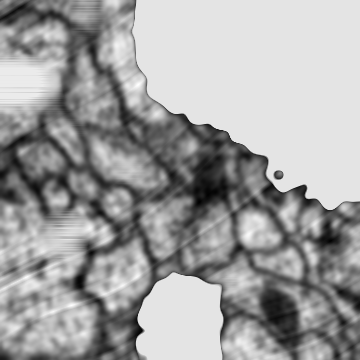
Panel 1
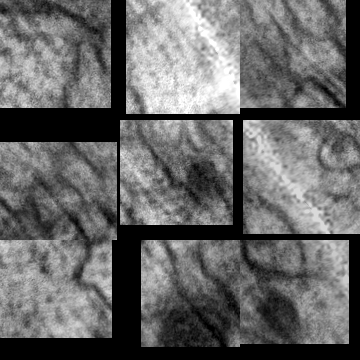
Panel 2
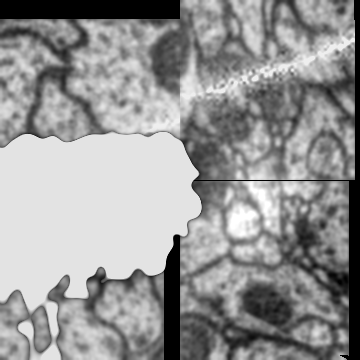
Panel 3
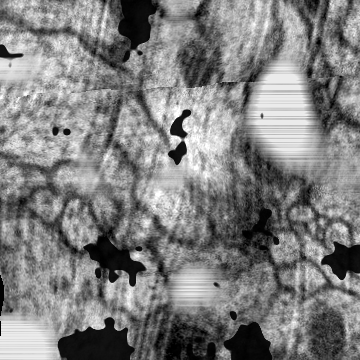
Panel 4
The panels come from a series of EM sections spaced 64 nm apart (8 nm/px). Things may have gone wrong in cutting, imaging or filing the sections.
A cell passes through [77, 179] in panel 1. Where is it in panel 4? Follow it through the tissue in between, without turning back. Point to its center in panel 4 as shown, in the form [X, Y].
[105, 212]

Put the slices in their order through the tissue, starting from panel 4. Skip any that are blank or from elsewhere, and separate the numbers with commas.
4, 3, 2, 1

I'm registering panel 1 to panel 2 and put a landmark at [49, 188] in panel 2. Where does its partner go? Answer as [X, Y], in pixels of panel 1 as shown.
[34, 147]

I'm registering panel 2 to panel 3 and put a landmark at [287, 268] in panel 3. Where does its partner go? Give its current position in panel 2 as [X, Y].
[309, 280]

